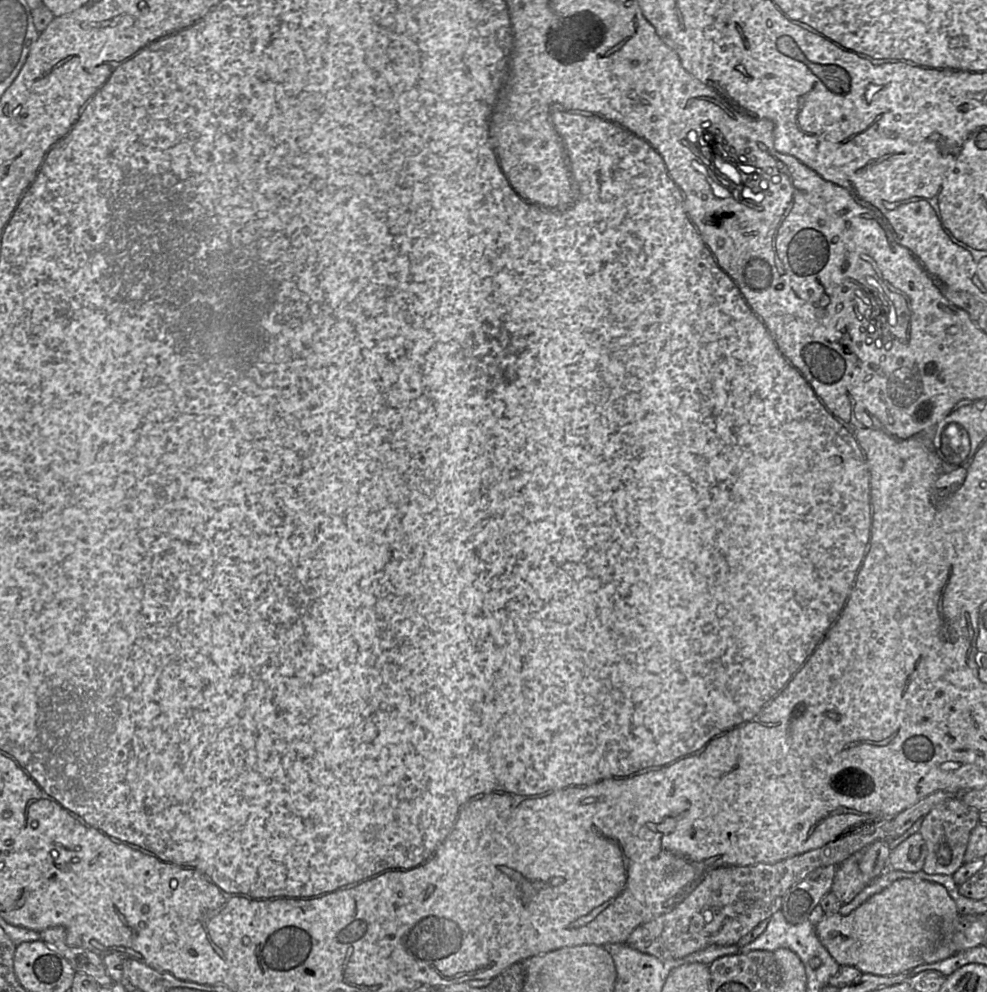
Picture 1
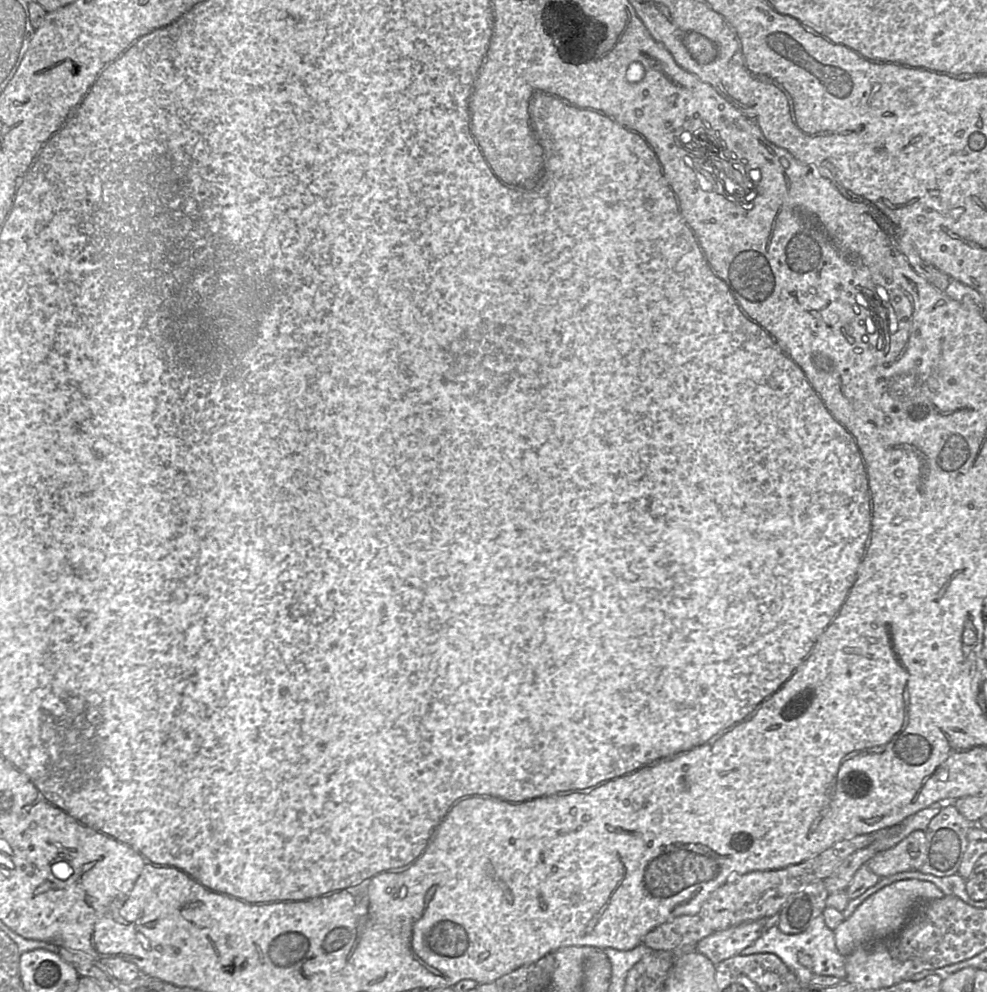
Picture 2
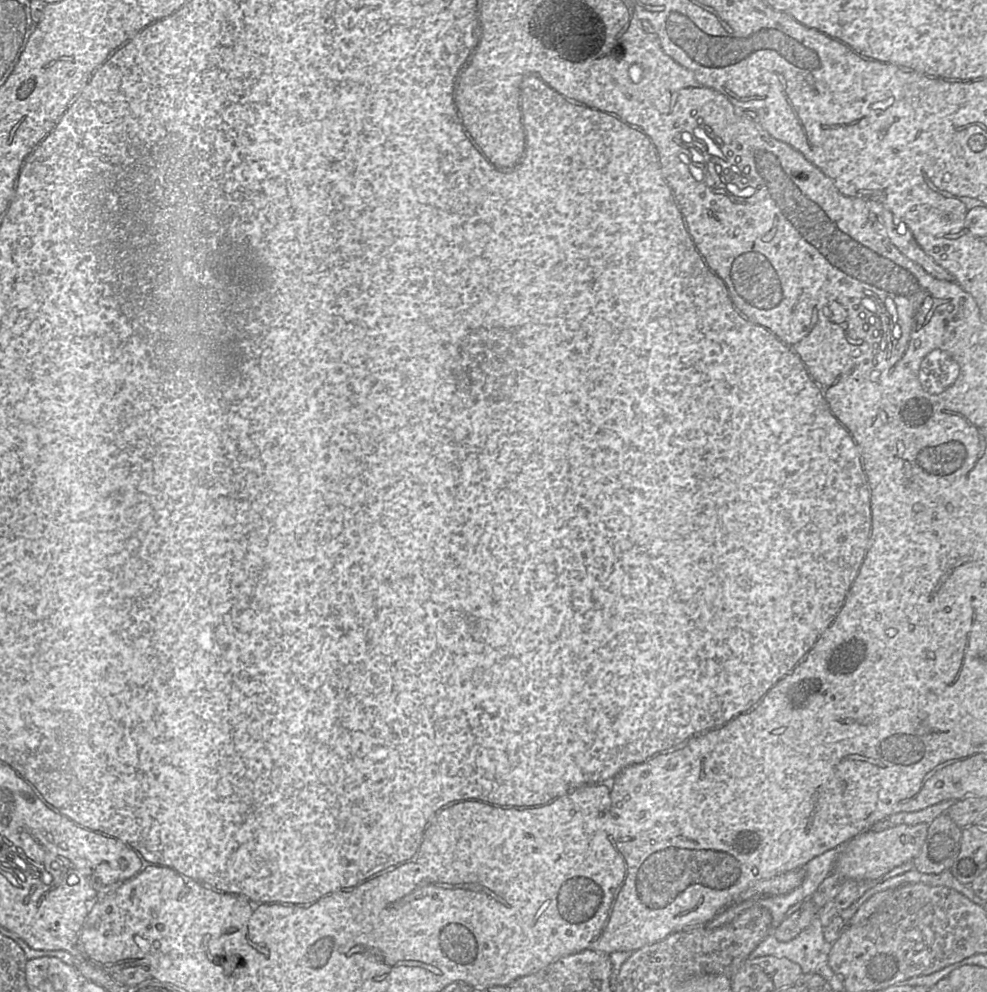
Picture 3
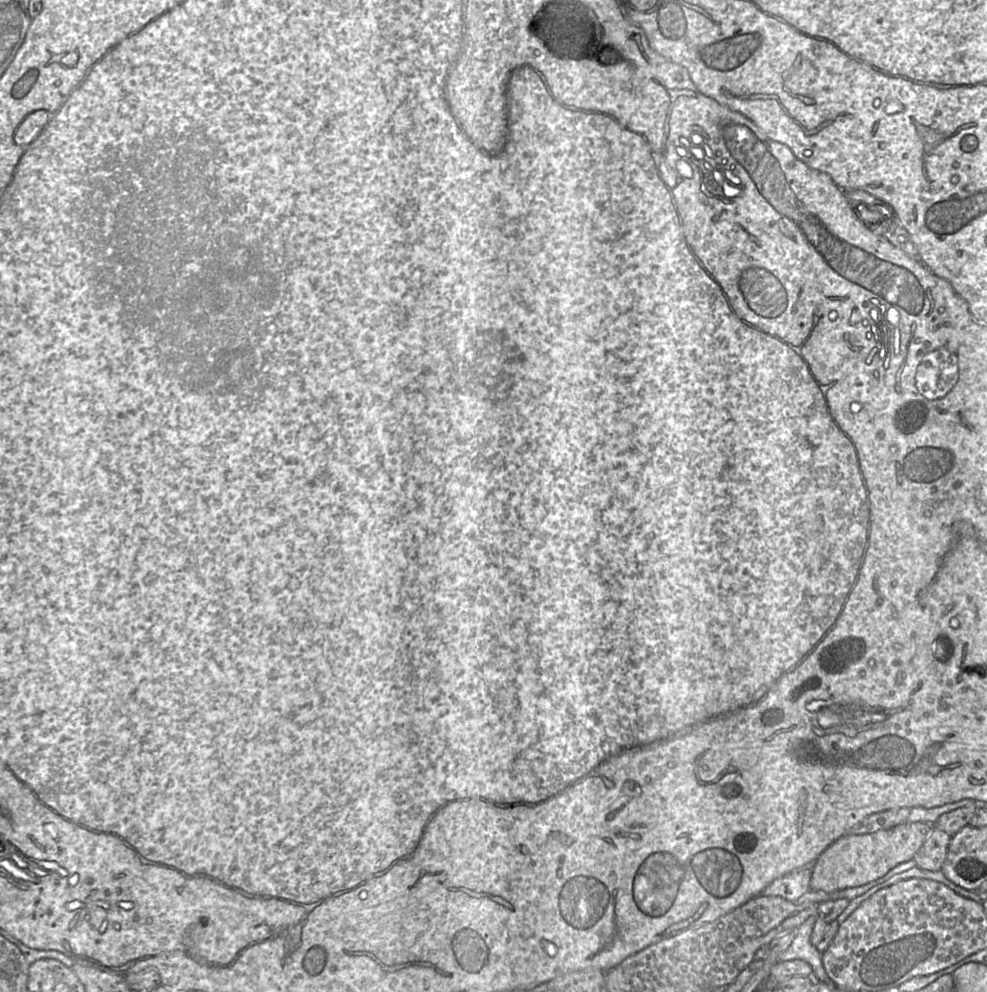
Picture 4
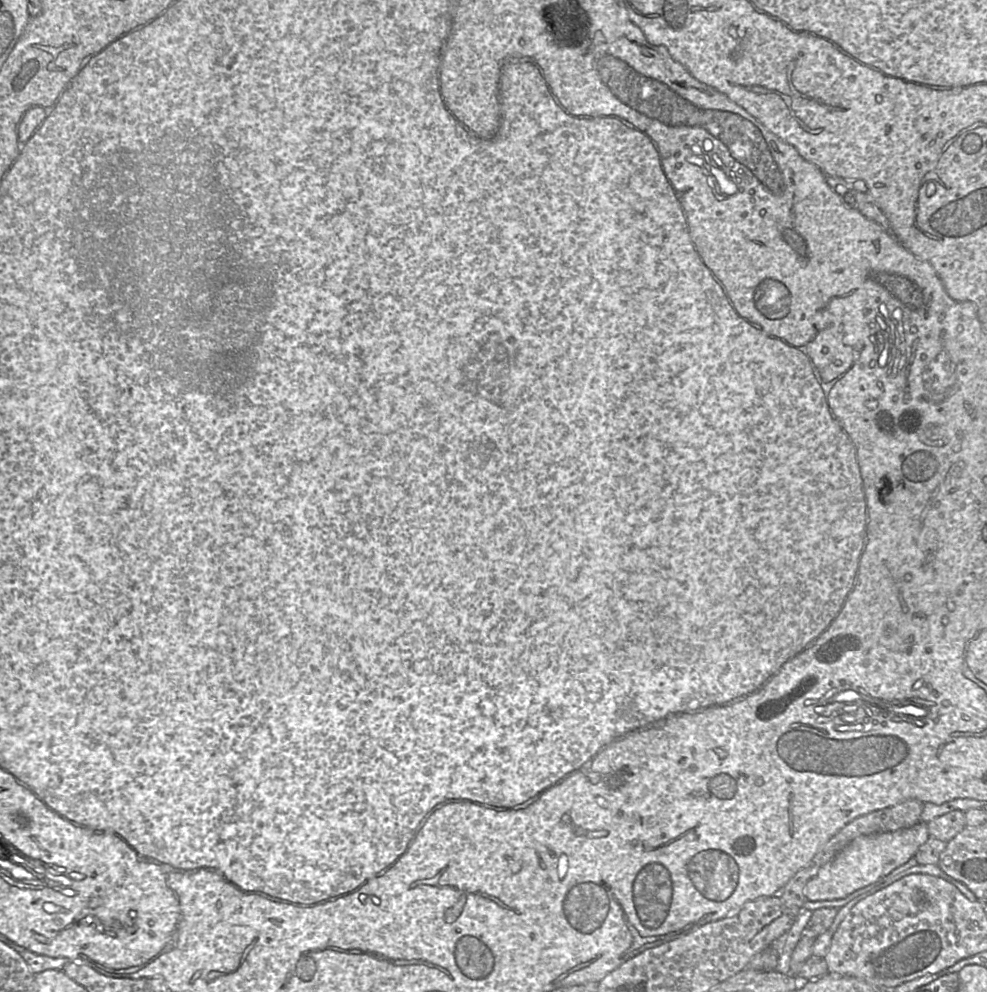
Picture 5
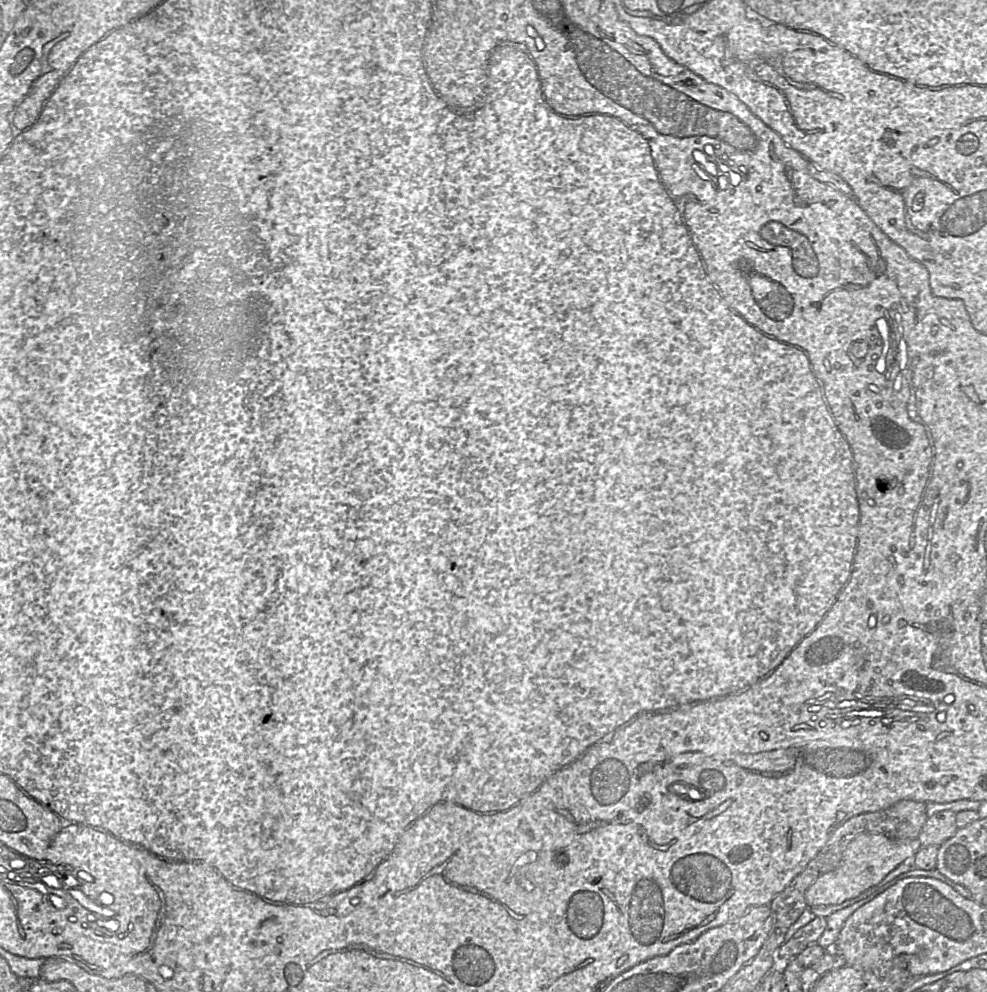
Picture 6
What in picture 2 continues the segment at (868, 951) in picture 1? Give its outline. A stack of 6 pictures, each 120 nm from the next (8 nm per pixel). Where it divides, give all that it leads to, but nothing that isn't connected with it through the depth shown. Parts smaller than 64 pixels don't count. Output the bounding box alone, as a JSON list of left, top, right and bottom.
[833,879,944,957]

